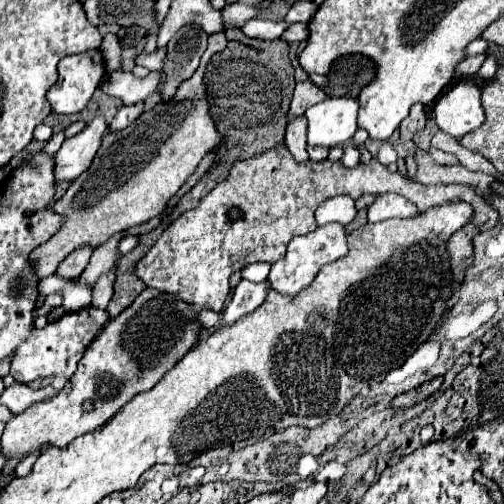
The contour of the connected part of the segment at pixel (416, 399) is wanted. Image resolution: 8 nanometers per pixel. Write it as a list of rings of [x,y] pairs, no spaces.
[[[416,387],[416,389],[408,391],[408,393],[402,393],[402,395],[394,397],[394,399],[392,399],[392,407],[412,407],[412,405],[420,403],[422,399],[428,397],[424,389],[426,389],[426,387]]]

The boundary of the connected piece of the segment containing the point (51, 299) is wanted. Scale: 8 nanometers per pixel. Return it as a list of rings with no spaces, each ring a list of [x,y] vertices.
[[[48,295],[46,297],[46,301],[44,301],[44,305],[40,307],[40,309],[36,309],[36,313],[34,313],[34,317],[40,317],[40,315],[46,315],[52,307],[60,307],[62,305],[62,297],[60,295]]]

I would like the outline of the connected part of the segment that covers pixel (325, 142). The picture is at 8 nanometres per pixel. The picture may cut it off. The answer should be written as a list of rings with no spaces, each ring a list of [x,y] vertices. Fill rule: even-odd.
[[[328,97],[308,107],[308,145],[336,147],[352,139],[358,129],[358,107],[354,97]]]

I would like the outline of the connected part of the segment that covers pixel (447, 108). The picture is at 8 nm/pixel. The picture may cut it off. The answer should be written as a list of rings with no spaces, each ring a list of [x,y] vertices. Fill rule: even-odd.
[[[458,83],[440,95],[434,105],[438,127],[456,139],[478,129],[486,119],[480,95],[480,89],[472,83]]]

